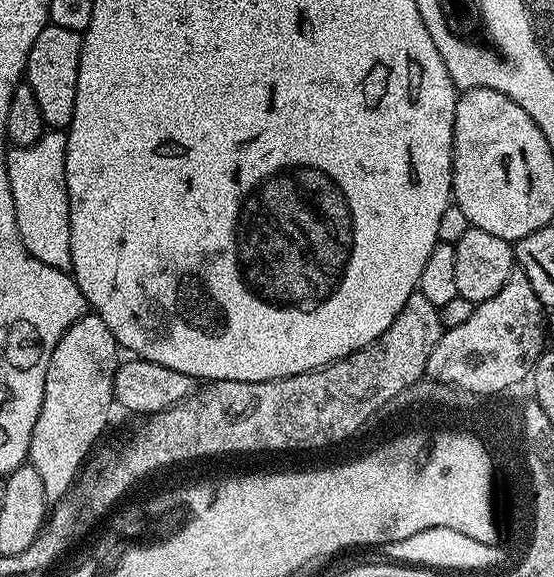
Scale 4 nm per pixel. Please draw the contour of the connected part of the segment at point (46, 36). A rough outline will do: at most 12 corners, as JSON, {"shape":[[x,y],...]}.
{"shape":[[50,23],[23,77],[46,126],[71,123],[82,34]]}

